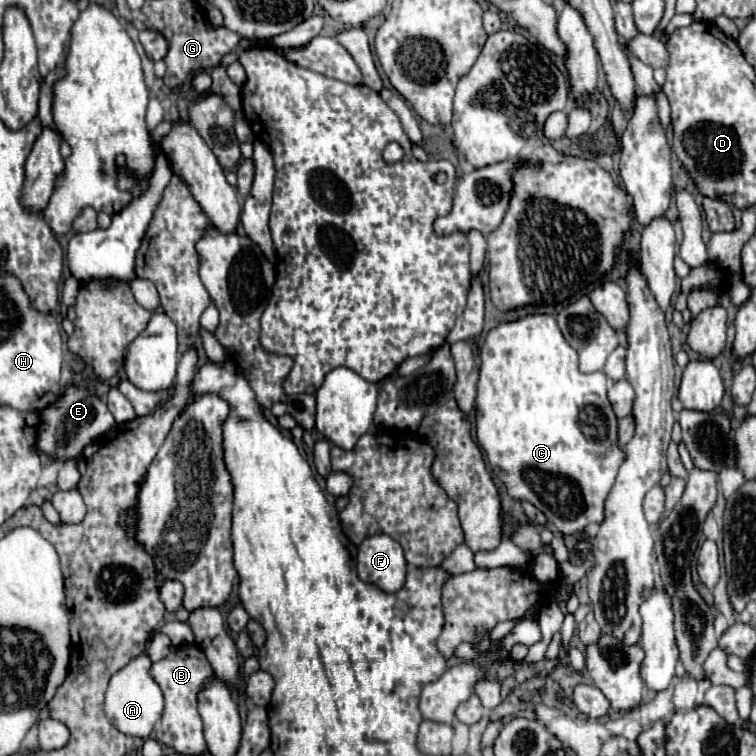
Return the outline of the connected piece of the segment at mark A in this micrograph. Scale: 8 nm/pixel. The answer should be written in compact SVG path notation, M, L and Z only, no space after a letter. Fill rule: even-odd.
M147 653L133 657L125 667L121 667L111 677L107 693L105 693L105 713L111 721L111 725L131 737L147 739L163 713L163 693L161 693L159 685L155 683L155 679L149 675L151 665L153 663Z

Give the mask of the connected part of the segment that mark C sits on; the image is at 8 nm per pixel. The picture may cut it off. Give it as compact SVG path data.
M529 315L529 317L513 321L513 323L497 325L493 331L489 331L489 335L481 347L481 371L479 371L479 383L477 383L475 425L477 425L477 441L483 447L493 473L505 483L507 493L513 499L527 499L529 503L533 503L539 511L545 513L547 521L553 523L561 535L577 535L577 533L585 531L587 525L591 525L591 523L603 523L605 497L611 491L615 475L627 455L617 443L617 417L611 409L611 403L607 401L607 375L601 371L589 373L589 375L579 371L577 351L563 339L553 315Z

